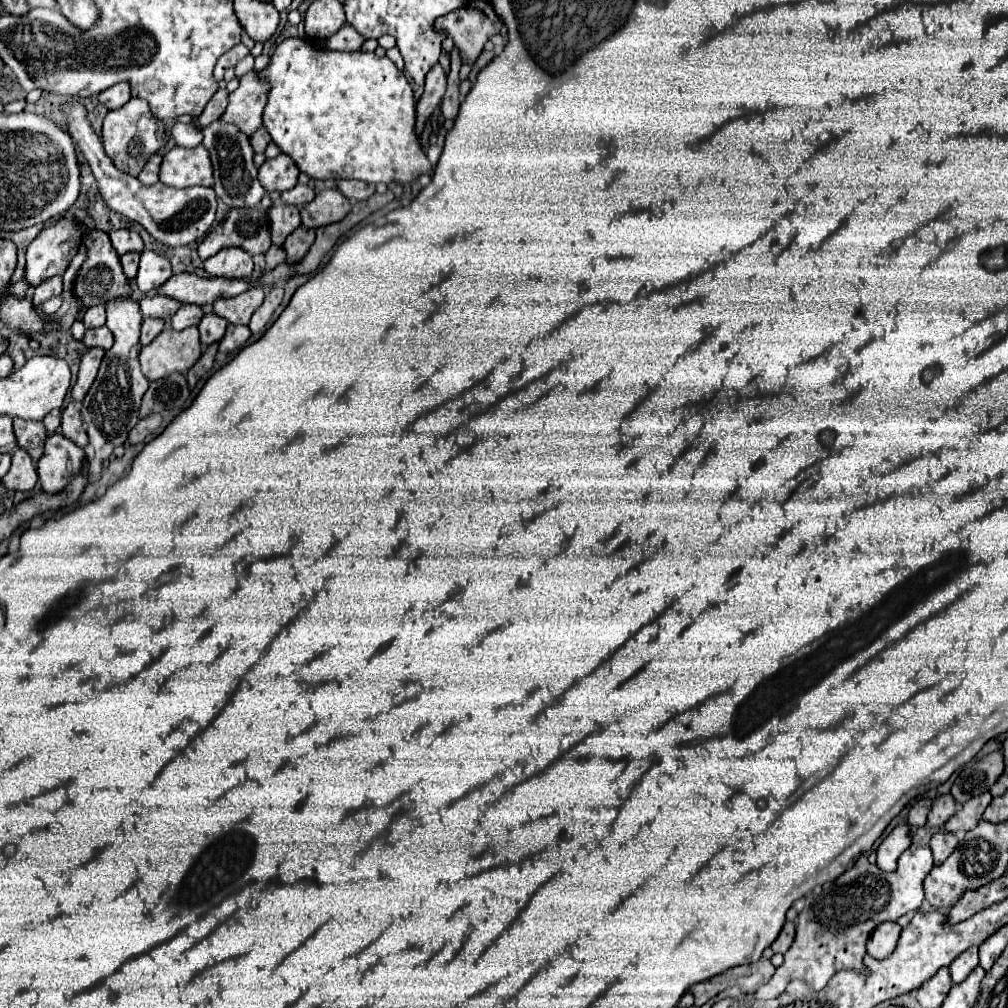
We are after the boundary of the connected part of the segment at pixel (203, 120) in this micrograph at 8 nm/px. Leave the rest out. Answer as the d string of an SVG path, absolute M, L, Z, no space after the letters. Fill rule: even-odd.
M221 88L221 90L215 92L215 96L213 96L213 98L209 100L209 104L205 106L203 114L197 118L199 124L201 124L201 126L207 126L207 124L215 122L215 120L223 114L225 108L227 108L227 90Z

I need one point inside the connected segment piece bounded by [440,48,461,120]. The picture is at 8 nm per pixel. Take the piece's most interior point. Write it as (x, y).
(450, 104)

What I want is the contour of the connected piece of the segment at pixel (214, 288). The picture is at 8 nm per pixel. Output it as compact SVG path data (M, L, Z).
M191 272L173 274L163 288L157 288L159 294L179 300L181 304L213 304L219 298L231 298L241 292L247 292L249 284L245 280L233 278L201 278Z

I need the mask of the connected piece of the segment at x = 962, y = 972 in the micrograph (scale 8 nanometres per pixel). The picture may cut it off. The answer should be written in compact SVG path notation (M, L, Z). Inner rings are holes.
M967 948L967 952L959 954L959 956L951 962L951 966L949 966L949 972L951 972L953 982L955 982L955 984L957 984L957 982L963 982L977 964L979 964L977 948Z

